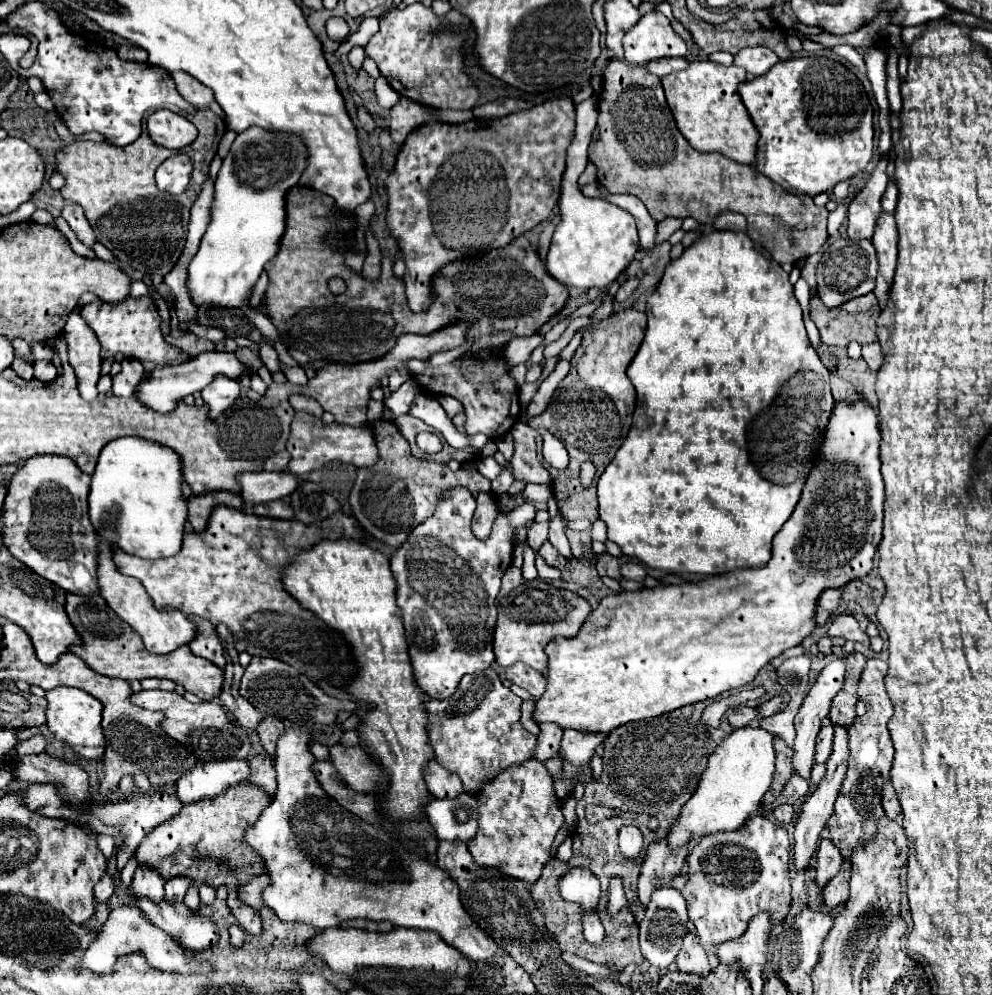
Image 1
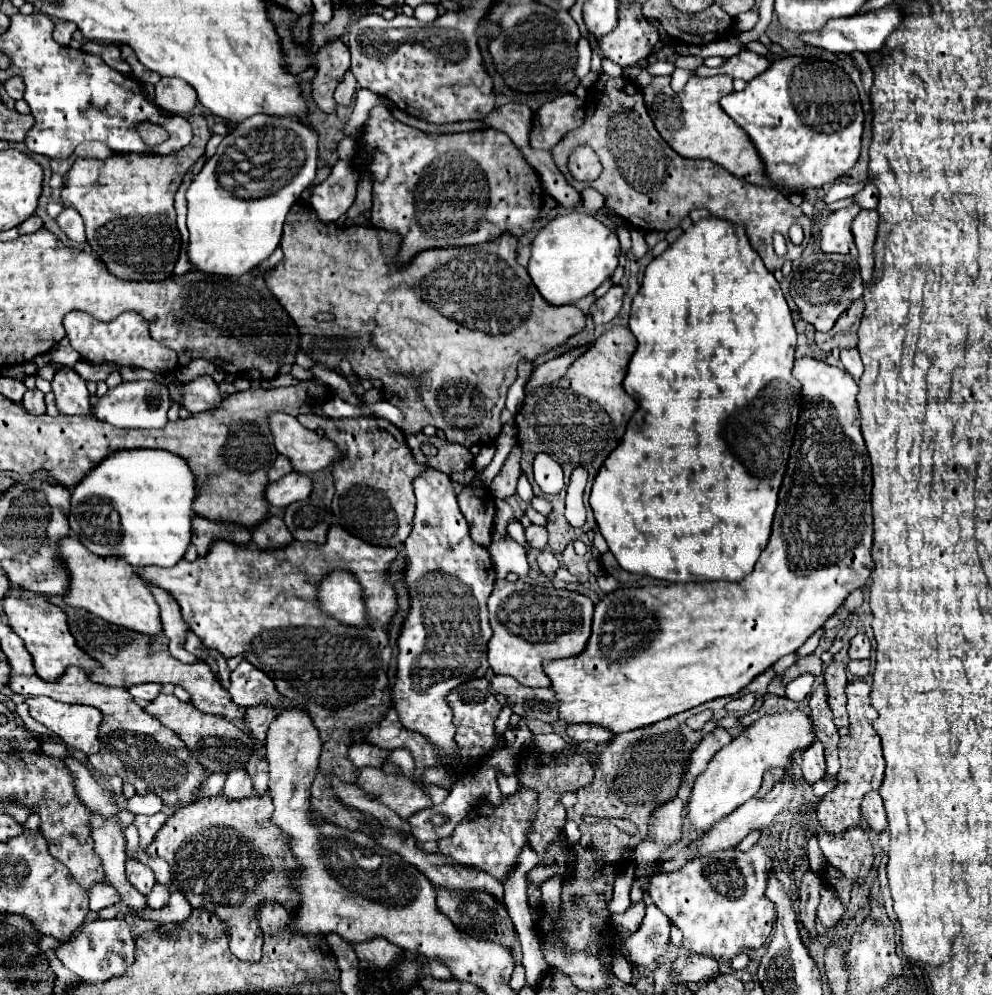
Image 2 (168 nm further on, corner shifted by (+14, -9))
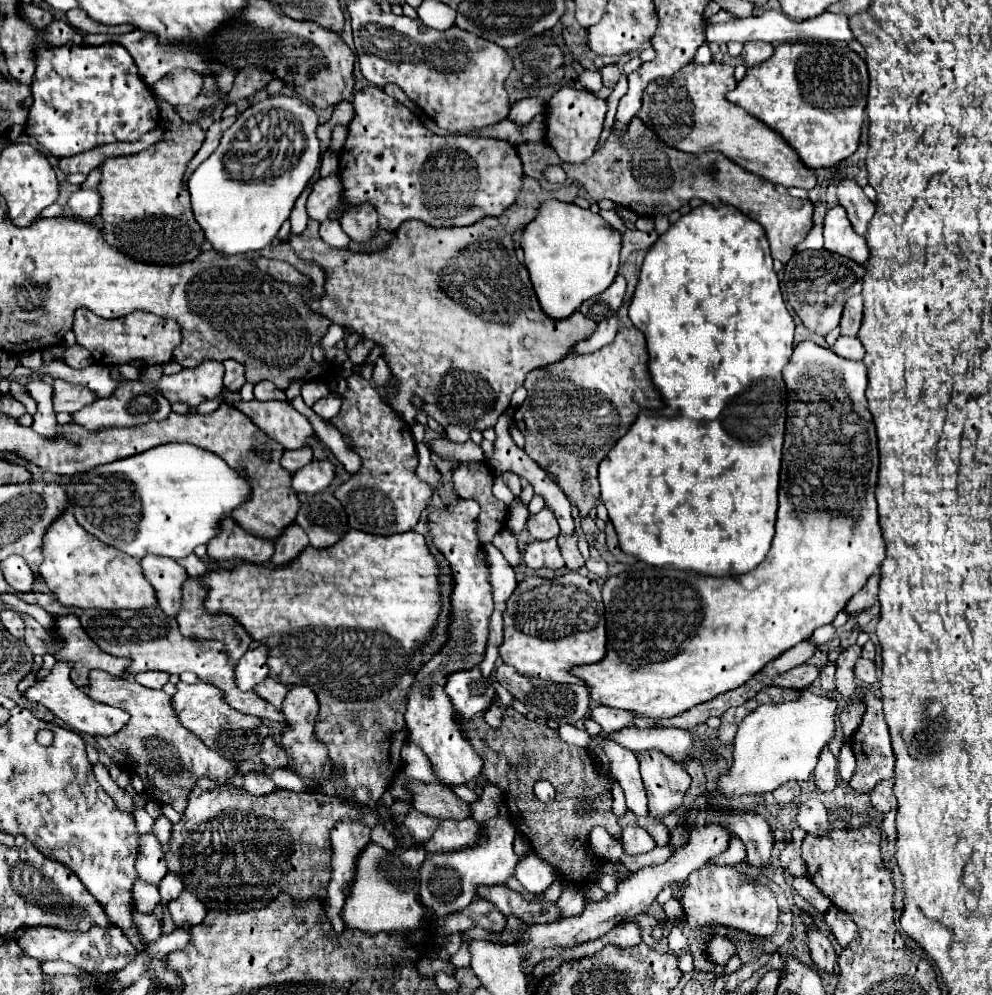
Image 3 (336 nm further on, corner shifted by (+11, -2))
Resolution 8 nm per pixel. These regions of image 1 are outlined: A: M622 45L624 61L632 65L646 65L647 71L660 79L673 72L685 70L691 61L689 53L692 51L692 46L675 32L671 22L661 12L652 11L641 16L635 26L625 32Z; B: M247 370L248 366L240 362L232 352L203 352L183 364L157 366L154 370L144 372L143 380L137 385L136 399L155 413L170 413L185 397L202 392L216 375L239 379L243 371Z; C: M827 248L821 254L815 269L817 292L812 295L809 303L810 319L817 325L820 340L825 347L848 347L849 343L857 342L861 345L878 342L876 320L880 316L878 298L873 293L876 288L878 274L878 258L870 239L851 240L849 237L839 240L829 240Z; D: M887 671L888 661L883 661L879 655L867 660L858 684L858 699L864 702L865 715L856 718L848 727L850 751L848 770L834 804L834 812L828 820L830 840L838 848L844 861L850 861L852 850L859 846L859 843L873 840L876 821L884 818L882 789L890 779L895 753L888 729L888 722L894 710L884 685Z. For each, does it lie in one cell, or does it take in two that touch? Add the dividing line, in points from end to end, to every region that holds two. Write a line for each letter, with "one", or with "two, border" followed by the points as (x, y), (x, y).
A: two, border (688, 56), (659, 57), (645, 64)
B: one
C: two, border (872, 292), (859, 295), (833, 308), (828, 308), (815, 293)
D: one

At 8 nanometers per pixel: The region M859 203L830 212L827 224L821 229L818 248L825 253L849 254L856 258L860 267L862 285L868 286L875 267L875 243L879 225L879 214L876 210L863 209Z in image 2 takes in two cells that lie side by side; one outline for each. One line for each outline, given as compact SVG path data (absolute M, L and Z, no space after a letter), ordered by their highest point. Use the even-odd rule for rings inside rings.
M851 203L847 207L830 212L827 224L821 229L818 248L825 253L849 254L858 256L858 250L852 234L853 219L861 211L859 203Z
M861 208L853 219L852 234L856 243L862 285L868 286L875 267L875 243L879 225L879 214L876 210Z

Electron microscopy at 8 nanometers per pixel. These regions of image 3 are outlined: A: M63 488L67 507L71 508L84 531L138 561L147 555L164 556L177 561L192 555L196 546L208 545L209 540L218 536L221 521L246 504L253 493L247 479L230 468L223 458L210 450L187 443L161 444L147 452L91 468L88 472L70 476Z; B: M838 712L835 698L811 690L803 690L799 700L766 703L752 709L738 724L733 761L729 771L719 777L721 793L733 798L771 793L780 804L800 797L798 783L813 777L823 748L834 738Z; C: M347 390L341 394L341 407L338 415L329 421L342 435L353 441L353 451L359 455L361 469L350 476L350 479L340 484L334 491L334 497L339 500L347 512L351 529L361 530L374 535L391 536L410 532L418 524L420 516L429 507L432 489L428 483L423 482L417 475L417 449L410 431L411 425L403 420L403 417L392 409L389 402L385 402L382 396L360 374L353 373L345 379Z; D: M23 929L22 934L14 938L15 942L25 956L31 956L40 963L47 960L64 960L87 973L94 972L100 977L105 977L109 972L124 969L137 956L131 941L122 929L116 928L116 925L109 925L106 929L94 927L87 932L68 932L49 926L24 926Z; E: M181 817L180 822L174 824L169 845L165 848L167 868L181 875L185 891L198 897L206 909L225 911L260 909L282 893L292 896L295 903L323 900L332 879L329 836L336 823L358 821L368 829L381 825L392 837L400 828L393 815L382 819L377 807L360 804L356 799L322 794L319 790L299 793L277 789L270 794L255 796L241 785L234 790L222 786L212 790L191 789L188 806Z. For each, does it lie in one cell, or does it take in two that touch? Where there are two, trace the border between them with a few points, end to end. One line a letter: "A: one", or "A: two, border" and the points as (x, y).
A: one
B: two, border (798, 782), (794, 779), (789, 780), (771, 793)
C: one
D: one
E: one

